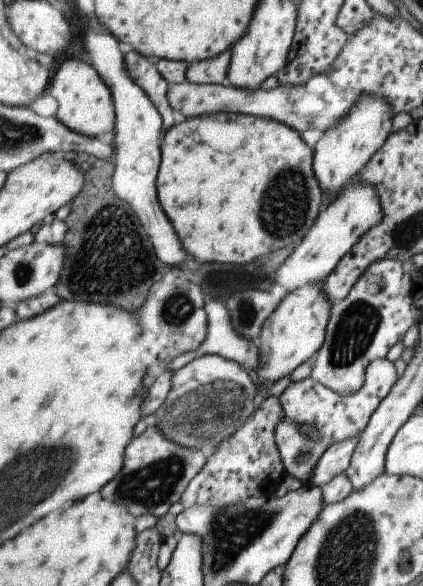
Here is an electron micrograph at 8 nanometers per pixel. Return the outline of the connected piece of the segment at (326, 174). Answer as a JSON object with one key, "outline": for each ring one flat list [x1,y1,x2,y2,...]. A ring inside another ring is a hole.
{"outline":[[360,94,351,105,351,110,322,135,313,149,315,151,313,171,319,187,329,198,338,194,344,184,354,180,370,156,378,151,390,133,393,116,391,105,383,97,376,94]]}

